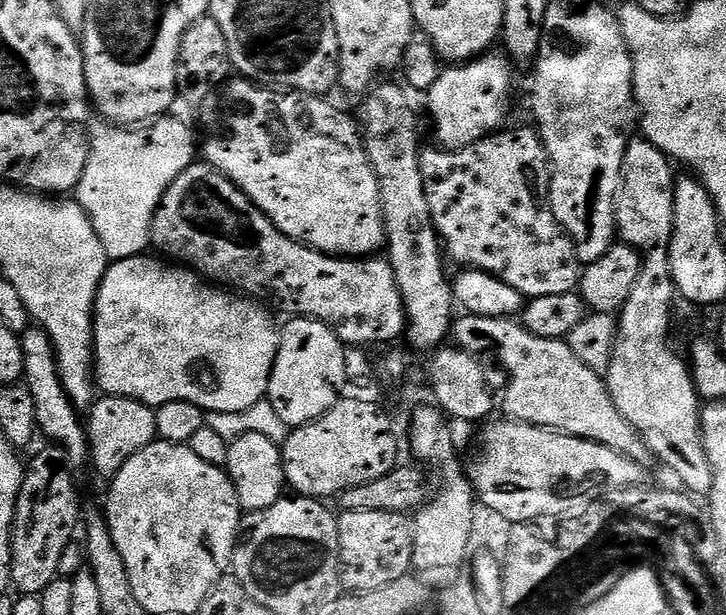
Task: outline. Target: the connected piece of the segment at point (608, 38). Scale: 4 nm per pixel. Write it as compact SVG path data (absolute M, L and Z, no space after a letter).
M580 4L573 10L572 17L568 20L568 32L574 39L580 40L580 45L573 52L568 52L565 56L547 56L547 54L544 54L535 61L536 81L532 84L532 112L536 115L536 121L534 121L535 127L538 129L540 138L544 141L544 148L548 151L550 157L550 171L552 174L550 199L552 201L552 213L556 215L556 221L562 225L564 231L572 237L572 241L576 247L576 257L580 259L581 265L587 266L598 262L598 258L602 258L602 254L606 254L612 249L612 245L617 243L618 240L616 206L618 197L622 191L624 155L628 149L628 141L632 139L634 129L638 124L638 109L636 106L636 91L632 85L632 79L634 78L632 55L628 49L626 38L622 34L619 15L615 11L611 12L604 4Z

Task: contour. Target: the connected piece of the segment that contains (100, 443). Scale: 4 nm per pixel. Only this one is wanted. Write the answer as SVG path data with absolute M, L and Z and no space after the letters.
M101 395L86 412L86 431L88 434L88 454L90 468L93 468L104 482L110 482L146 446L155 444L156 409L125 396Z

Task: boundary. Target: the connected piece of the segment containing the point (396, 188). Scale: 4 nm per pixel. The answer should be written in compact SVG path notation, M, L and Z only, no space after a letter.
M377 83L363 97L361 104L364 105L358 115L358 127L364 138L364 149L378 178L384 214L386 256L392 261L396 285L404 303L406 341L410 347L432 354L447 341L444 340L447 336L449 339L454 328L453 281L450 272L448 276L444 269L446 253L430 214L430 202L426 198L420 165L422 143L420 128L416 125L416 112L408 101L409 93L399 83L384 83Z

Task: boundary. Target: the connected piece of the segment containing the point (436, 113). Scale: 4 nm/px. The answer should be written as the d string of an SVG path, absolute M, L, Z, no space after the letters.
M485 54L474 60L467 61L463 66L448 66L443 69L434 82L434 86L426 93L428 108L432 111L432 120L436 123L436 136L439 147L445 150L465 148L477 144L485 136L495 133L500 124L508 116L508 107L512 104L512 68L514 64L507 55L492 56Z

